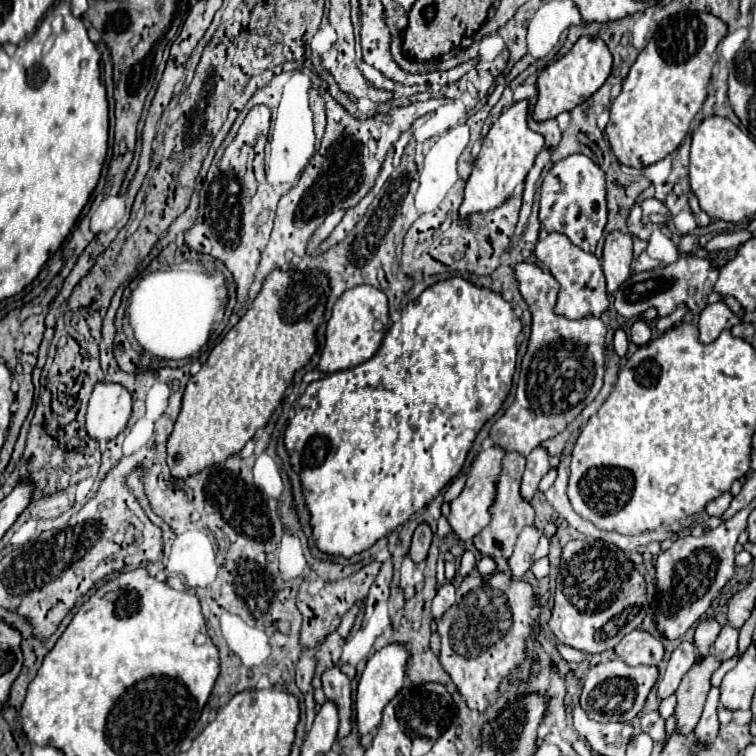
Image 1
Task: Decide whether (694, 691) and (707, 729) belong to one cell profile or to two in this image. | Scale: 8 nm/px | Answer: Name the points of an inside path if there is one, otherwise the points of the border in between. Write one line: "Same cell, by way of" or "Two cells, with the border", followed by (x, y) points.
Two cells, with the border (693, 736), (693, 731), (702, 717), (707, 695), (711, 687)

